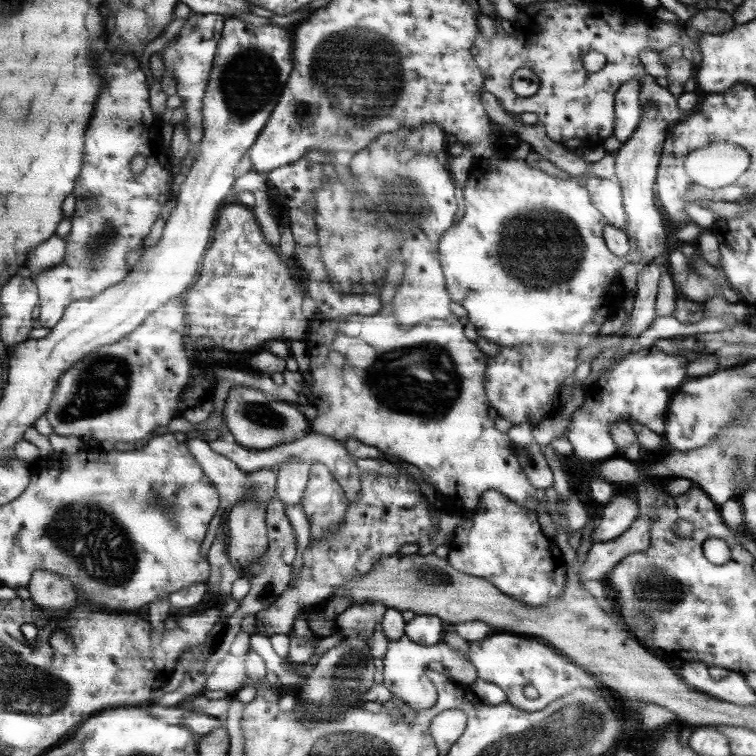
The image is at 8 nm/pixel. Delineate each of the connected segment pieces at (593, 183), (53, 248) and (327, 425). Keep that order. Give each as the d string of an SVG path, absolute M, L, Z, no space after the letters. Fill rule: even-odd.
M586 178L584 180L588 193L592 195L593 204L606 215L607 223L626 232L626 219L624 210L623 192L618 182L610 178Z
M64 218L62 224L58 226L58 232L50 240L40 244L34 250L34 254L30 254L25 272L38 274L40 271L64 263L66 255L68 255L68 241L66 238L70 234L72 227L72 218Z
M389 302L386 304L386 308L382 308L382 310L374 316L356 315L350 316L350 318L342 318L342 320L326 320L322 314L318 314L316 320L310 324L310 332L306 334L306 340L304 340L304 342L308 344L307 351L310 357L309 370L312 375L312 382L314 382L311 388L311 405L317 410L316 418L310 421L312 431L318 432L318 434L324 434L324 436L332 436L334 440L338 440L340 444L344 445L347 444L348 438L355 438L356 440L360 440L362 444L366 444L366 446L375 446L380 452L390 452L390 455L398 456L398 458L404 460L403 463L410 466L411 469L416 470L416 468L420 468L420 470L416 471L419 473L423 484L429 488L430 493L436 498L437 503L443 510L443 514L458 515L462 518L471 515L480 504L478 498L490 490L504 493L505 496L516 505L528 508L530 511L536 513L535 507L540 502L543 503L541 492L530 484L526 473L522 471L522 467L520 467L520 463L518 463L514 450L510 448L512 443L510 438L508 438L504 432L498 432L498 430L494 428L494 422L488 418L488 408L490 408L490 406L488 406L489 396L485 390L485 384L487 382L486 366L488 366L486 356L478 350L478 346L476 346L474 342L470 342L470 340L464 336L464 326L462 326L458 320L454 320L456 324L448 324L446 320L432 318L432 320L424 320L424 322L416 324L412 328L404 329L396 318L397 314L394 312L394 306L392 302ZM326 334L332 334L334 340L332 340L332 342L330 342L330 340L324 340ZM356 338L358 338L358 344L368 344L368 346L372 346L372 348L374 348L374 354L376 354L376 356L374 356L374 366L368 366L368 370L360 370L360 372L358 372L358 378L362 380L364 386L354 386L354 384L356 384L354 378L346 378L346 372L348 372L348 370L338 370L338 366L340 366L342 362L344 362L342 366L346 368L348 362L354 360L354 358L350 358L350 356L346 358L346 354L348 354L346 350L350 350L350 344L352 344L352 346L356 344Z

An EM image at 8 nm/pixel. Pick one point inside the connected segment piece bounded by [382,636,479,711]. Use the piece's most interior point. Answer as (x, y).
(405, 663)

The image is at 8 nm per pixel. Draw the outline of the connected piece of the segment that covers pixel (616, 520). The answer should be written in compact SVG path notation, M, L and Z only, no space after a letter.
M620 487L618 493L603 508L600 524L591 537L593 544L618 538L639 518L639 503L630 488Z

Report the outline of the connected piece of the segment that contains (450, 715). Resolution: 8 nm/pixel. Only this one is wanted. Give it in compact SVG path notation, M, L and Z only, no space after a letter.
M448 709L433 718L431 731L433 740L442 754L451 750L451 746L458 742L467 727L466 713L458 709Z

